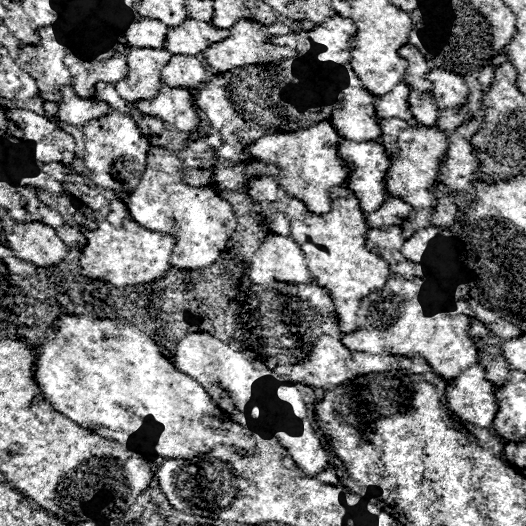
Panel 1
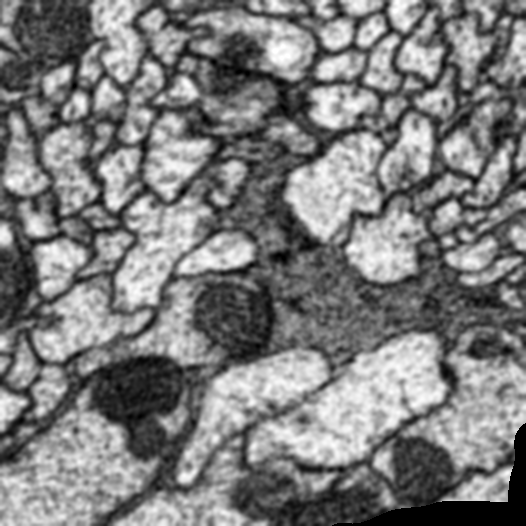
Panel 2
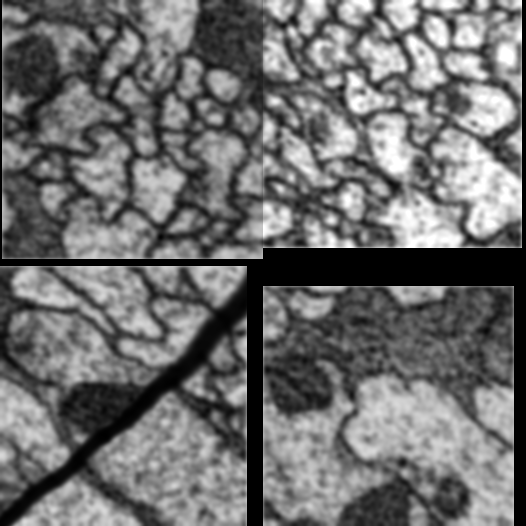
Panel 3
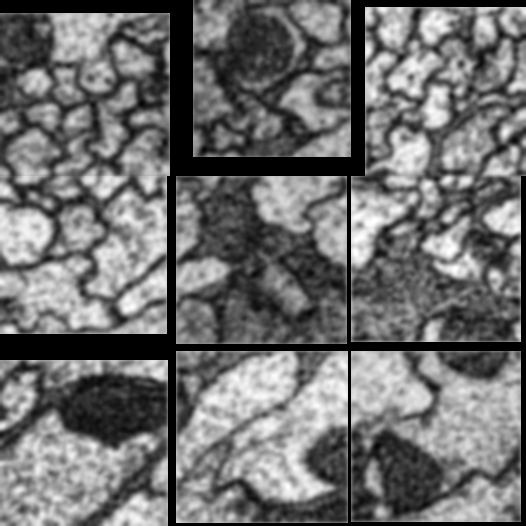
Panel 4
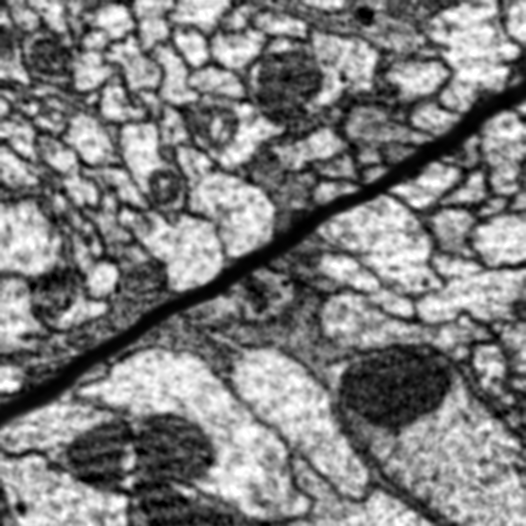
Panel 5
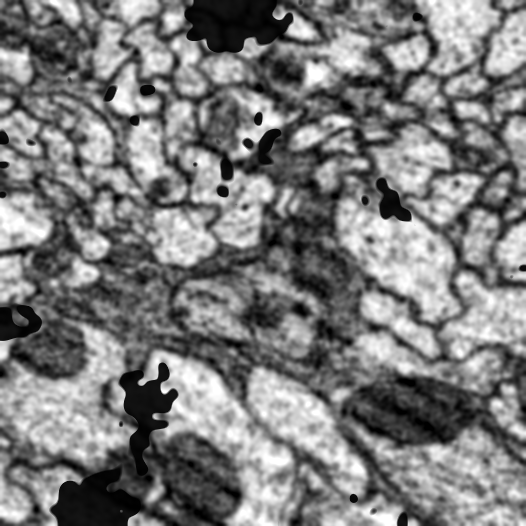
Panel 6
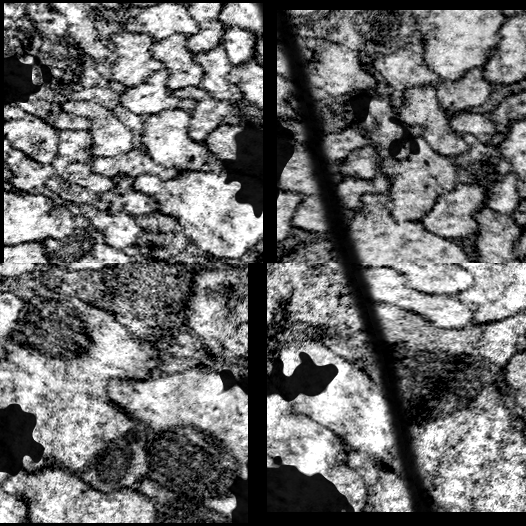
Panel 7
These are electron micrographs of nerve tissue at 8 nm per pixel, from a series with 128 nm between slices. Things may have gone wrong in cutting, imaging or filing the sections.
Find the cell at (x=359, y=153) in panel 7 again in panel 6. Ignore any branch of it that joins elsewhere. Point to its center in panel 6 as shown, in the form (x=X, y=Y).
(x=345, y=142)

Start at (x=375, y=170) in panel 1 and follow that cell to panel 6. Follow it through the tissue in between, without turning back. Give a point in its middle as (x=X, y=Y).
(x=453, y=194)

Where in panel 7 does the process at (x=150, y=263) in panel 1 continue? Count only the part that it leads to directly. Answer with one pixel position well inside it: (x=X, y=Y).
(x=225, y=210)

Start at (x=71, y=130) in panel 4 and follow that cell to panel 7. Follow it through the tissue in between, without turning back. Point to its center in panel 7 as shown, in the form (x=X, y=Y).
(x=464, y=124)

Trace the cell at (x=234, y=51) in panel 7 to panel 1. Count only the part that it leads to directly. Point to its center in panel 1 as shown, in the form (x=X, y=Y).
(x=144, y=34)

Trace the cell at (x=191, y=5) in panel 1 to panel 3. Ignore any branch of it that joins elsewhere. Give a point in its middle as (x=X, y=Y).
(x=484, y=1)

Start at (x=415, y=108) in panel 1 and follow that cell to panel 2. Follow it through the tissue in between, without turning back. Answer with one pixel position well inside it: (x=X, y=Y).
(x=79, y=107)

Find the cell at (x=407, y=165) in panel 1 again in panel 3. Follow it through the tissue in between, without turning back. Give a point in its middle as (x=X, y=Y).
(x=220, y=151)

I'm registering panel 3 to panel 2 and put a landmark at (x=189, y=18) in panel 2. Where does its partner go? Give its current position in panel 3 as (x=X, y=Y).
(x=76, y=36)

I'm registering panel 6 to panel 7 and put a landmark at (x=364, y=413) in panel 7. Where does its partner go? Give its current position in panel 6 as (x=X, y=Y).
(x=325, y=437)

